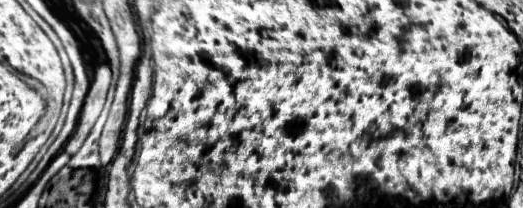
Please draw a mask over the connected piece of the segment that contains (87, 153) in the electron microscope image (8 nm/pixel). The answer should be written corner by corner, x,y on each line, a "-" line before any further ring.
109,106
101,112
101,116
95,122
89,138
85,140
85,144
81,146
81,150
71,158
69,166
101,166
101,162
99,162
99,136
101,136
101,130
105,126
107,114
109,114

